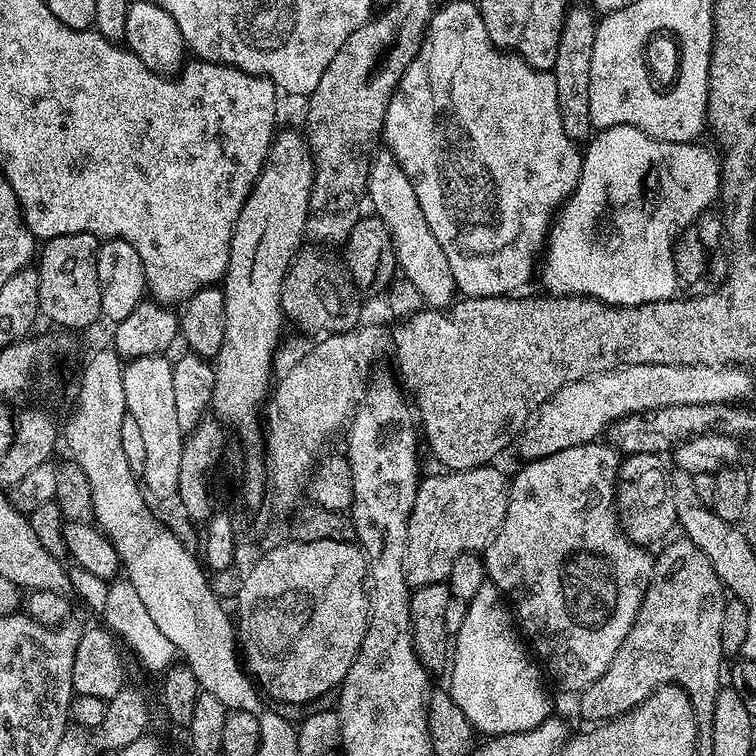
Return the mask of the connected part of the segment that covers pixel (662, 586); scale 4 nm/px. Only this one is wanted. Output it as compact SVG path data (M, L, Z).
M686 538L679 539L673 544L665 543L665 548L655 553L652 575L648 578L632 629L614 654L608 669L579 693L580 716L584 720L592 720L588 722L609 719L616 704L616 696L612 692L628 692L632 702L639 702L662 684L678 684L688 693L688 701L696 711L699 747L708 750L712 746L712 715L716 698L722 691L720 623L726 596L714 566L710 566L698 546Z

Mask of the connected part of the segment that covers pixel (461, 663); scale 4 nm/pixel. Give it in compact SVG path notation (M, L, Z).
M481 586L471 600L467 601L467 605L466 618L454 633L454 643L450 648L452 673L448 676L447 695L452 704L458 706L458 710L477 733L485 732L483 735L488 738L530 730L549 719L548 696L544 693L545 677L542 675L541 665L530 655L514 623L513 613L502 599L501 591L495 586Z

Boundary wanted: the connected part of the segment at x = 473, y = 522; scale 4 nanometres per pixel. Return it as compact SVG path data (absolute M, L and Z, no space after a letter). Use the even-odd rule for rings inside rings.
M490 464L464 472L446 470L442 474L424 476L418 483L414 504L408 520L408 538L414 538L418 548L432 554L432 568L448 564L462 553L481 551L492 533L504 519L507 499L492 500L496 492L506 492L506 478Z

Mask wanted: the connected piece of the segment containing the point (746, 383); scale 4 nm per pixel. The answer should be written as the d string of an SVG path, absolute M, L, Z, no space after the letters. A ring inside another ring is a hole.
M624 364L620 368L570 381L535 409L527 435L518 438L521 461L537 460L558 450L570 450L579 444L591 444L599 437L596 435L604 427L605 431L613 422L626 416L655 412L656 409L666 406L744 402L752 392L751 375L753 376L753 373L744 366Z

